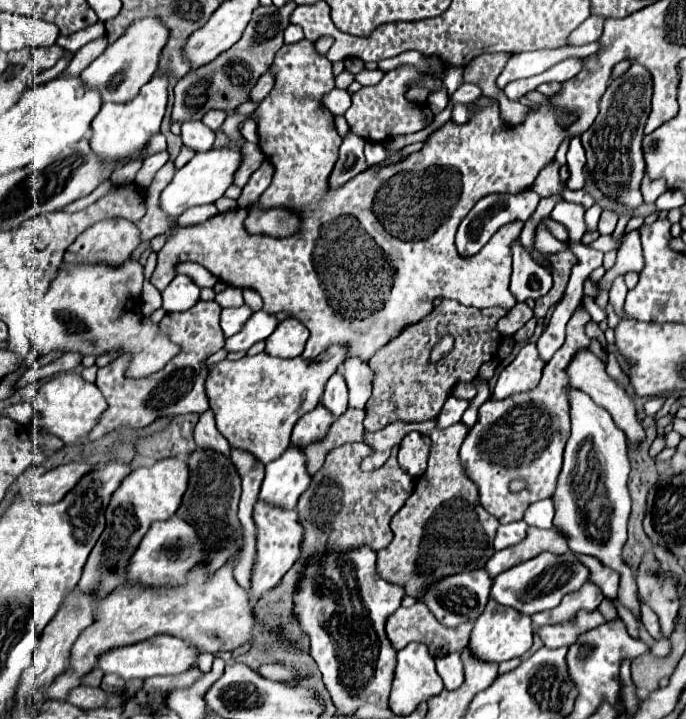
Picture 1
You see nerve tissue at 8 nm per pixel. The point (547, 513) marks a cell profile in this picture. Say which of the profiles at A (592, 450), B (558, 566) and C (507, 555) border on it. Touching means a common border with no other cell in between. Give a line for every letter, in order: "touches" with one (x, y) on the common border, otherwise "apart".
A: touches (554, 511)
B: apart
C: touches (540, 527)

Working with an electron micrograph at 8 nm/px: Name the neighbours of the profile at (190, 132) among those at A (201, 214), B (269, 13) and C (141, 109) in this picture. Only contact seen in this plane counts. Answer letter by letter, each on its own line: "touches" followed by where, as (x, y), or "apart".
A: apart
B: touches (192, 120)
C: apart

